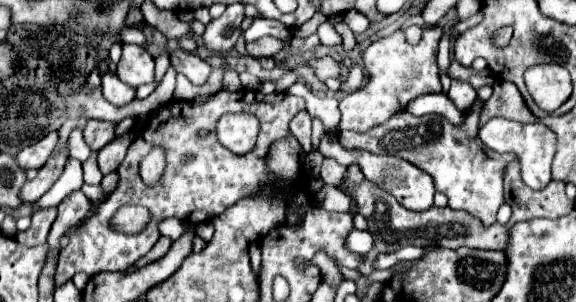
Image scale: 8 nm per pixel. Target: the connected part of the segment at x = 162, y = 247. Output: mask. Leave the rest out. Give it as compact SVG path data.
M162 236L162 238L156 242L156 246L154 246L146 256L142 256L142 260L138 260L138 262L142 262L142 266L146 266L146 264L150 264L150 262L156 262L158 258L162 258L162 256L170 250L170 244L172 244L172 240Z

